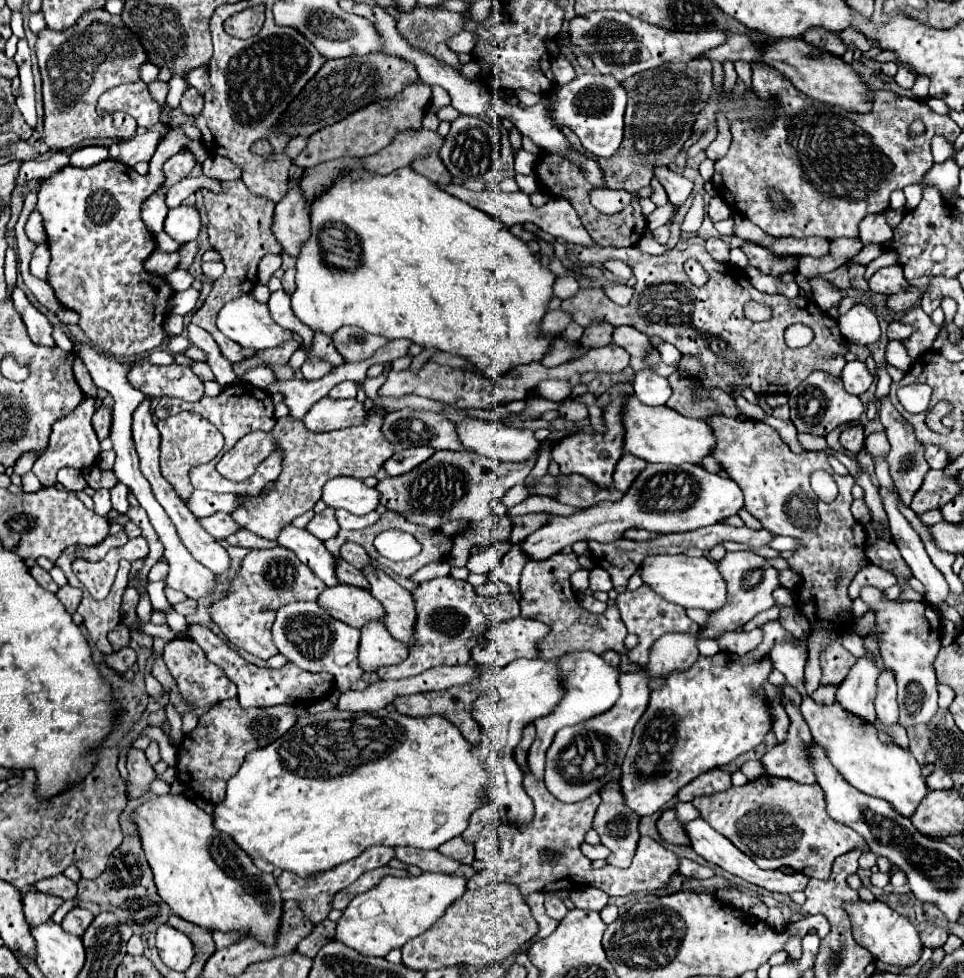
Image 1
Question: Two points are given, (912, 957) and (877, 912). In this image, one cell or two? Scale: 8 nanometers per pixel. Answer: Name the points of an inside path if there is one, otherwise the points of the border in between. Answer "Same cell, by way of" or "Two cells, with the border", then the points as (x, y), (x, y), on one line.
Same cell, by way of (872, 922)

